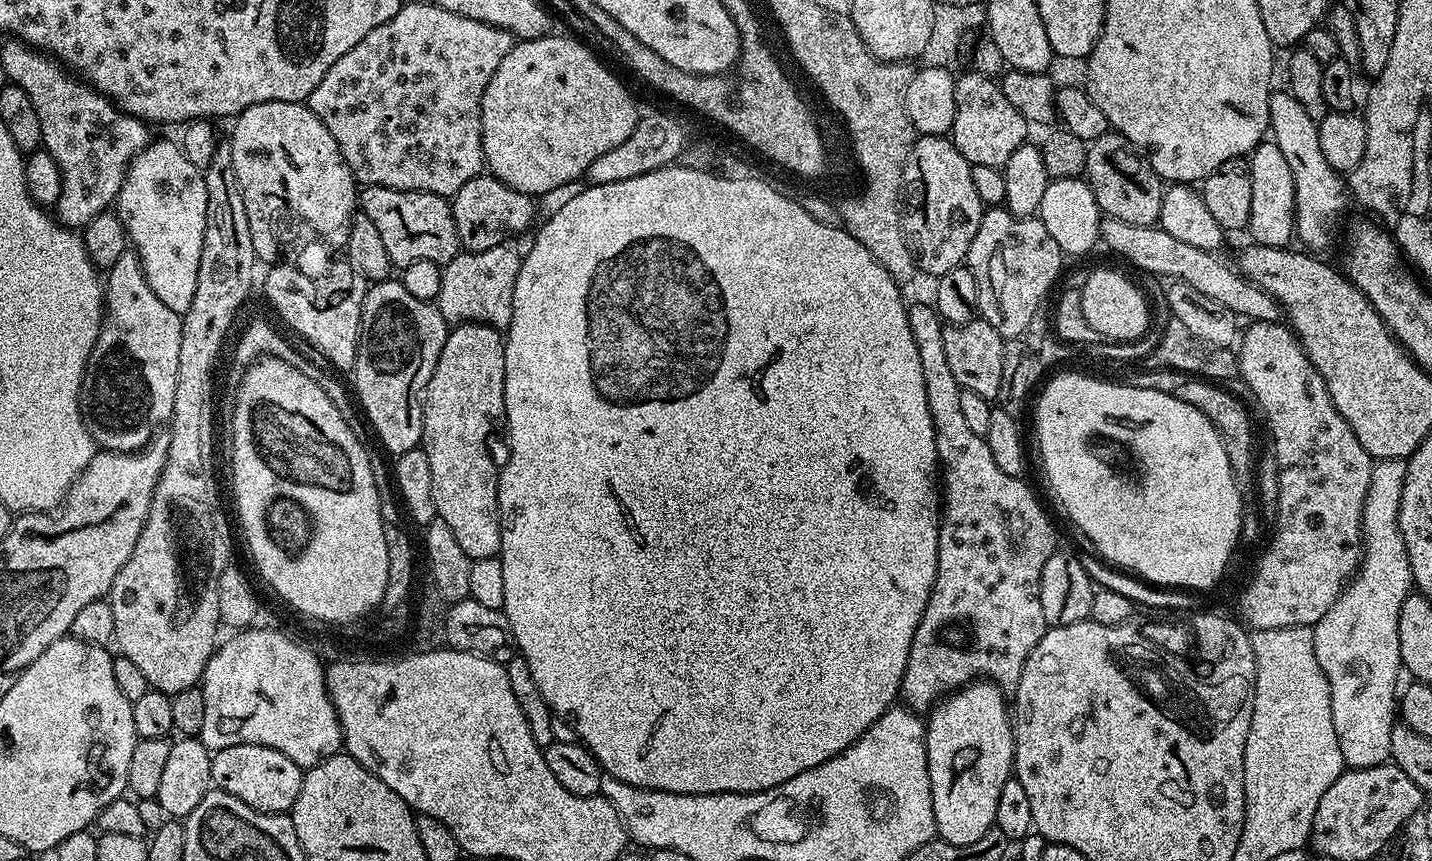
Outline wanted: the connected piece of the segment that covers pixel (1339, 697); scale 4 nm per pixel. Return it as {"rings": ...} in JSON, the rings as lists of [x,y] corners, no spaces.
{"rings":[[[1378,460],[1372,465],[1370,474],[1370,490],[1366,490],[1366,502],[1360,519],[1360,531],[1362,533],[1362,559],[1360,567],[1356,569],[1355,576],[1348,581],[1344,593],[1336,599],[1334,606],[1322,614],[1322,618],[1312,628],[1314,638],[1314,654],[1318,658],[1318,666],[1322,666],[1322,674],[1326,674],[1326,682],[1330,686],[1330,714],[1334,714],[1334,734],[1338,734],[1338,746],[1342,750],[1342,758],[1349,769],[1369,768],[1379,764],[1389,763],[1390,760],[1390,734],[1394,727],[1394,719],[1398,714],[1398,687],[1396,679],[1402,676],[1400,663],[1400,643],[1398,642],[1398,613],[1402,610],[1402,602],[1413,591],[1412,571],[1410,570],[1410,558],[1406,554],[1406,544],[1402,542],[1402,534],[1398,526],[1398,510],[1402,502],[1402,486],[1406,482],[1407,463],[1404,460]]]}

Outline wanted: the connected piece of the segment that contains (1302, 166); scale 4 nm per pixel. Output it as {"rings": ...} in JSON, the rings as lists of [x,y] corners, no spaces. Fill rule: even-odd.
{"rings":[[[1287,90],[1273,91],[1268,97],[1270,114],[1268,122],[1271,135],[1278,150],[1286,154],[1286,163],[1296,175],[1296,236],[1305,249],[1313,253],[1323,253],[1323,248],[1332,244],[1332,235],[1336,232],[1336,223],[1344,216],[1350,205],[1350,193],[1345,177],[1336,172],[1322,155],[1322,146],[1318,146],[1317,121],[1306,114],[1302,102],[1294,98]]]}

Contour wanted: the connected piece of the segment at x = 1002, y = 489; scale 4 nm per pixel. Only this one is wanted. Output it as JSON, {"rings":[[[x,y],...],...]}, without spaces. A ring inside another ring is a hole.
{"rings":[[[928,304],[907,305],[908,321],[910,322],[910,334],[914,334],[914,346],[918,346],[918,359],[922,361],[922,378],[926,378],[926,402],[930,406],[930,418],[934,422],[934,434],[936,435],[936,459],[942,469],[942,515],[940,518],[940,533],[938,534],[938,570],[934,578],[932,593],[928,599],[926,610],[922,614],[922,622],[918,622],[918,630],[914,634],[914,642],[910,646],[910,658],[904,671],[902,685],[902,700],[907,707],[917,714],[929,711],[937,702],[945,696],[963,688],[964,685],[973,683],[981,678],[996,684],[1002,690],[1015,689],[1017,682],[1022,678],[1022,670],[1026,666],[1026,658],[1034,650],[1034,646],[1040,644],[1049,626],[1042,614],[1042,598],[1040,597],[1040,583],[1042,582],[1042,568],[1046,566],[1046,560],[1058,550],[1056,544],[1056,528],[1052,525],[1050,517],[1044,513],[1038,497],[1032,493],[1032,488],[1019,476],[1006,474],[1006,470],[998,470],[998,462],[994,462],[994,454],[990,454],[990,446],[983,436],[974,434],[966,423],[960,405],[959,382],[950,371],[950,362],[946,362],[946,346],[942,343],[942,334],[946,324],[936,313],[935,307]]]}

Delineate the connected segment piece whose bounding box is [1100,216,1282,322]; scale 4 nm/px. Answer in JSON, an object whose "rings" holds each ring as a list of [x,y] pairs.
{"rings":[[[1113,216],[1101,219],[1100,235],[1102,244],[1112,252],[1117,252],[1124,260],[1129,260],[1136,268],[1144,272],[1153,272],[1156,276],[1169,276],[1172,282],[1186,286],[1194,286],[1194,290],[1206,294],[1213,302],[1226,306],[1238,318],[1245,316],[1245,321],[1270,322],[1279,321],[1282,309],[1279,302],[1266,290],[1262,290],[1252,280],[1247,280],[1235,267],[1232,268],[1224,260],[1219,260],[1216,252],[1207,252],[1198,246],[1190,246],[1190,242],[1181,242],[1167,230],[1159,226],[1130,226],[1130,222],[1122,222]]]}

